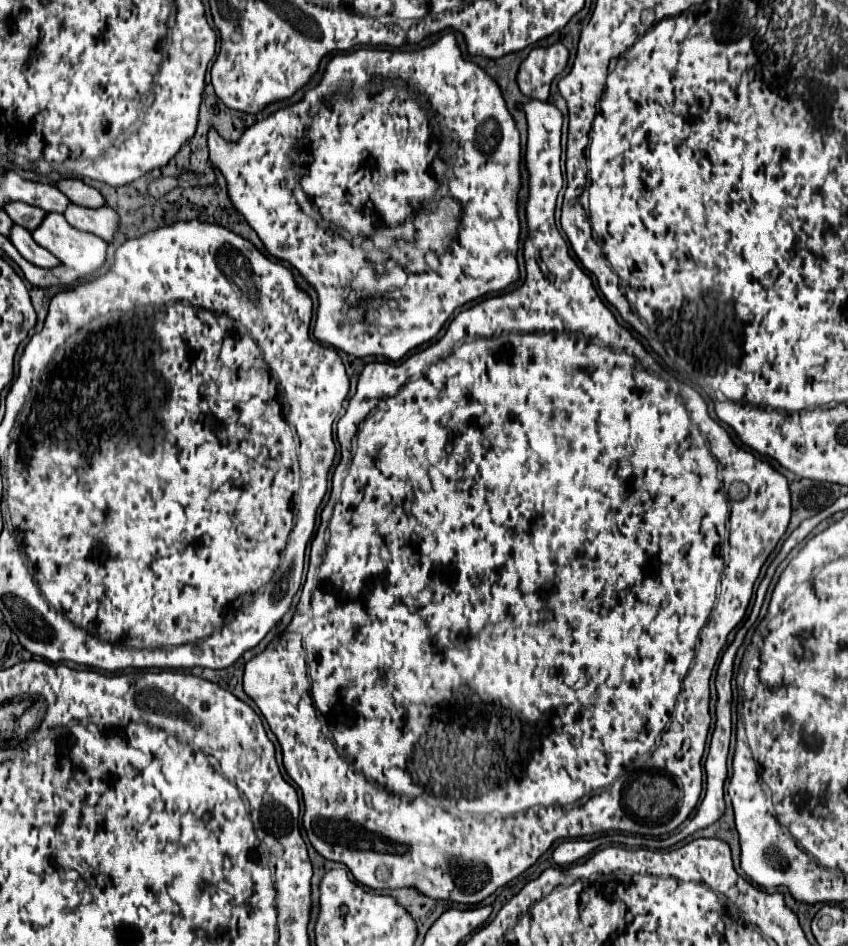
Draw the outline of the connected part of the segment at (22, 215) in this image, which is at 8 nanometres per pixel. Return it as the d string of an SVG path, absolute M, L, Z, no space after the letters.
M18 201L6 203L4 205L4 211L8 213L8 217L14 223L26 227L28 231L34 231L42 223L42 219L46 215L46 211L42 211L38 207L32 207L32 205L26 205L26 203L18 203Z

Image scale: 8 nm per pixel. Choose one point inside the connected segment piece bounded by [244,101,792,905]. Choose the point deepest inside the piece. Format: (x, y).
(526, 495)

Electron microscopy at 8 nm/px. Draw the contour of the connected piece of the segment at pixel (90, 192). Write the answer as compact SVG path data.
M58 179L56 187L66 193L66 197L72 201L72 203L78 203L78 205L84 205L84 207L98 207L98 205L104 205L104 197L90 185L86 185L84 181L80 179Z

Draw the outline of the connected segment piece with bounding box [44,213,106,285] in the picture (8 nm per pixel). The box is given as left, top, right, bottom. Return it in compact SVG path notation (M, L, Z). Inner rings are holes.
M48 213L44 223L50 223L50 235L64 235L64 261L48 271L48 283L60 281L64 285L70 285L78 277L96 271L104 263L106 241L92 233L74 229L64 219L64 215L58 213Z

